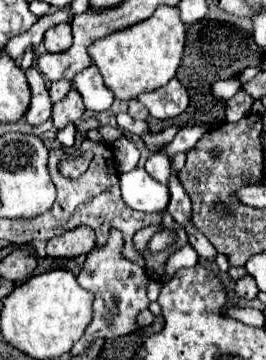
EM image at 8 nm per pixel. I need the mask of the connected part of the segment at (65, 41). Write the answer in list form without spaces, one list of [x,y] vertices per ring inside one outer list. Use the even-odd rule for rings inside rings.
[[[57,24],[51,26],[45,32],[45,40],[43,40],[47,52],[55,54],[55,52],[65,52],[67,48],[71,48],[71,26],[69,24]]]

